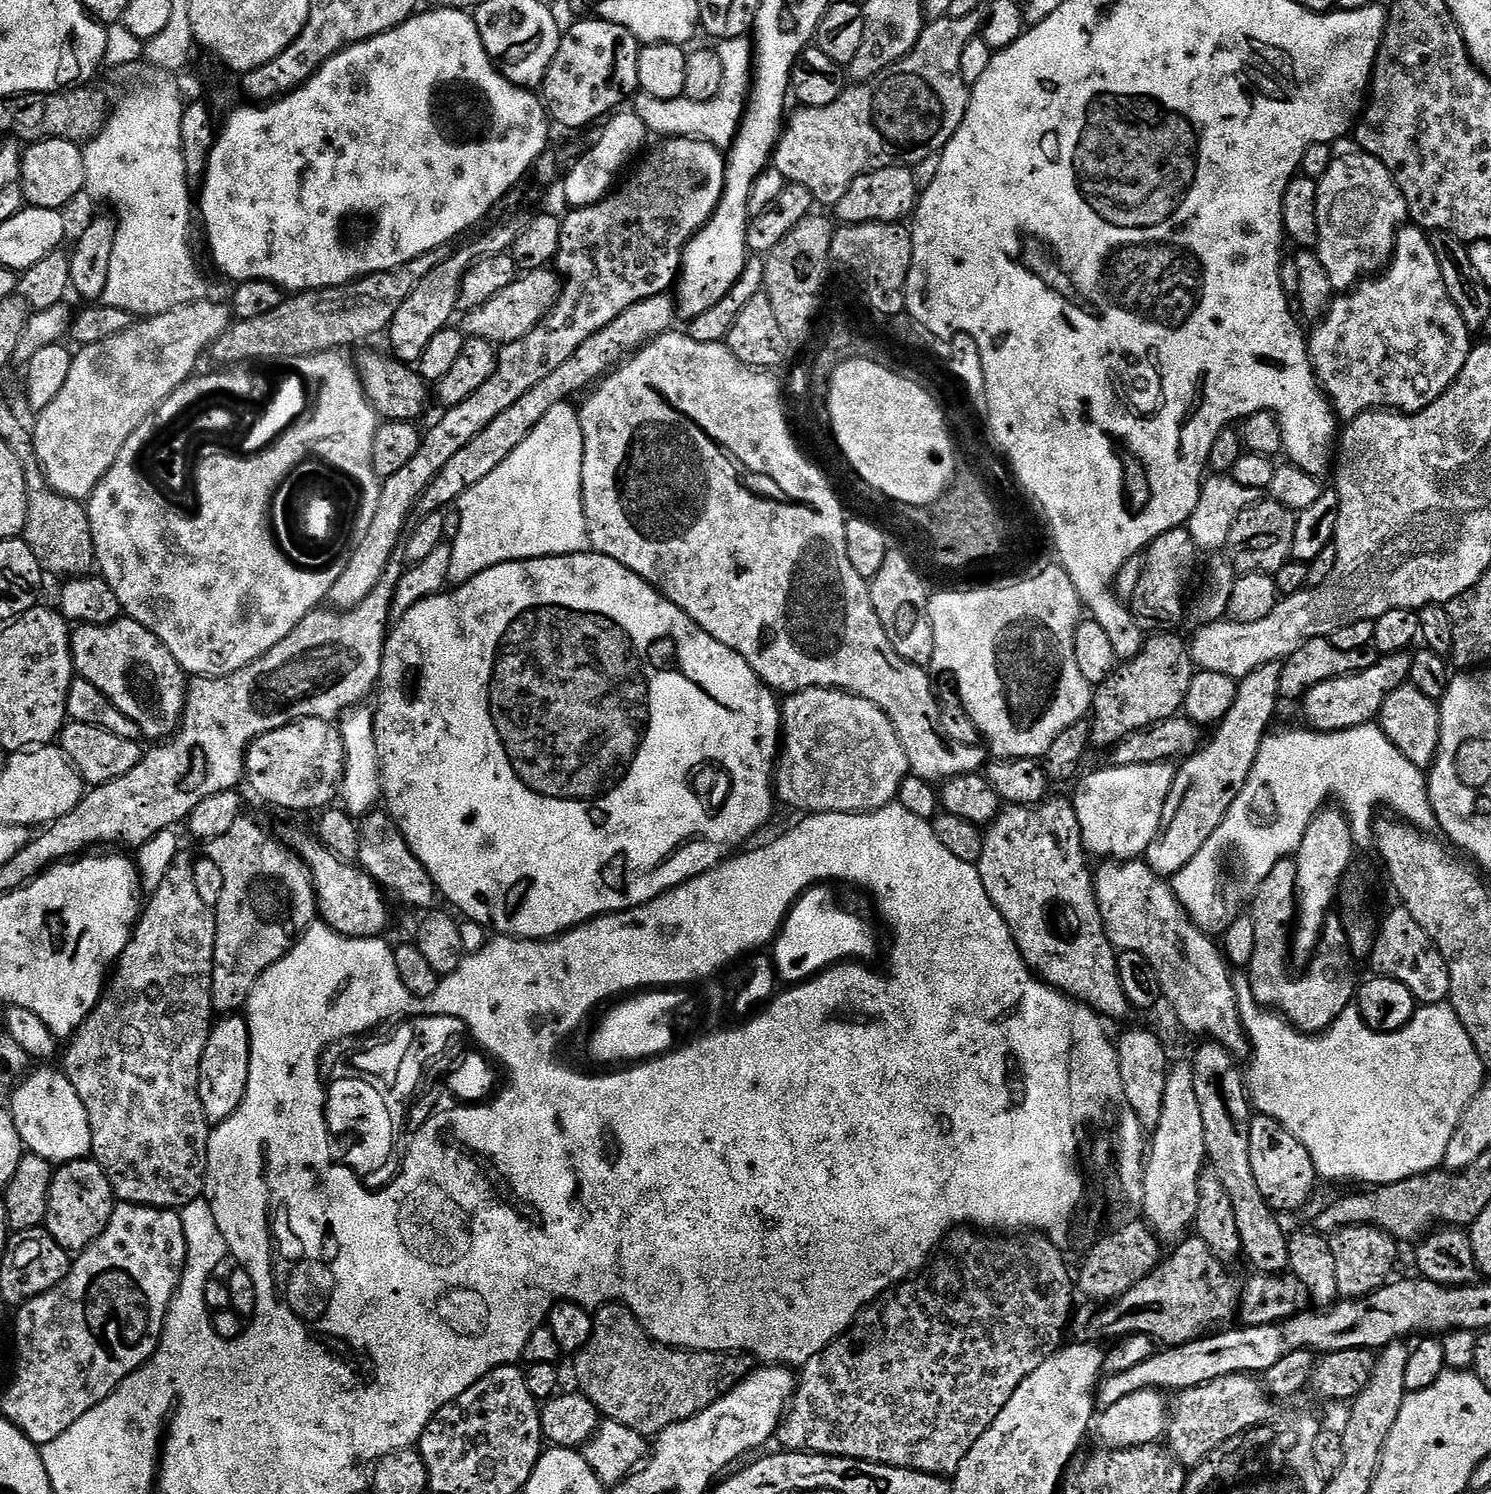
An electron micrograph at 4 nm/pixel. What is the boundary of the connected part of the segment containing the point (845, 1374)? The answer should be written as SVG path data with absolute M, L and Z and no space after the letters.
M971 1227L957 1228L944 1237L943 1244L934 1259L915 1278L909 1278L884 1293L879 1300L873 1300L852 1323L845 1335L839 1336L832 1344L827 1344L814 1358L803 1365L796 1381L796 1390L789 1400L784 1419L776 1430L775 1443L785 1452L813 1452L827 1456L841 1456L865 1460L875 1464L885 1464L895 1468L909 1468L915 1472L925 1472L931 1476L951 1477L958 1470L962 1458L970 1454L974 1442L990 1430L994 1418L1002 1414L1006 1402L1022 1386L1022 1382L1046 1358L1059 1352L1065 1343L1064 1331L1069 1331L1073 1319L1072 1292L1074 1296L1074 1276L1068 1273L1068 1264L1055 1244L1055 1239L1044 1234L981 1234Z

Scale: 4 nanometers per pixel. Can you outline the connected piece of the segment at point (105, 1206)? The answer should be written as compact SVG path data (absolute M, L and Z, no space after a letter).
M91 1158L71 1160L53 1171L48 1199L48 1233L70 1254L79 1254L89 1248L106 1230L112 1217L114 1197L112 1187L102 1166Z

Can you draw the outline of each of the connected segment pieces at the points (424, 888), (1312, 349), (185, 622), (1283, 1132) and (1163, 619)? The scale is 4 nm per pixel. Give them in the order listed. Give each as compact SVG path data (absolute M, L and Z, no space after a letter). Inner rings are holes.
M373 810L359 821L359 826L359 867L363 868L393 901L396 899L408 908L431 909L435 905L432 903L438 900L436 884L430 878L426 866L422 866L422 862L418 862L418 858L410 850L406 838L398 830L396 821L387 811Z
M1419 226L1401 227L1396 234L1396 247L1392 249L1392 259L1387 267L1371 278L1361 279L1355 288L1337 295L1316 327L1320 328L1314 329L1307 337L1308 357L1312 360L1312 370L1316 373L1321 388L1324 389L1324 395L1327 396L1332 411L1344 422L1359 416L1361 412L1373 410L1391 410L1401 414L1420 412L1426 406L1433 404L1458 378L1468 353L1474 347L1473 341L1468 341L1470 329L1466 326L1466 322L1462 322L1462 316L1458 314L1458 308L1454 306L1454 302L1450 302L1450 294L1446 294L1446 286L1442 282L1442 272L1438 270L1438 260L1434 258L1429 233Z
M333 350L333 351L330 351L330 352L319 352L319 353L318 353L318 354L314 354L314 355L313 355L313 356L303 356L303 357L302 357L302 358L298 358L298 359L297 359L297 360L295 360L295 362L294 362L294 366L302 366L302 370L303 370L303 369L304 369L304 364L306 364L306 366L308 366L308 373L306 373L306 375L305 375L305 376L303 376L303 379L304 379L304 380L305 380L305 381L308 381L308 382L309 382L309 383L312 383L312 382L316 382L316 384L312 384L312 385L308 385L308 382L300 382L300 383L304 383L304 384L268 384L268 385L266 385L266 386L265 386L265 388L263 388L263 386L262 386L262 385L260 385L260 384L244 384L244 385L242 385L242 386L240 386L240 385L238 385L238 384L234 384L234 385L232 385L232 386L231 386L231 384L232 384L232 380L231 380L231 378L230 378L230 377L228 377L228 376L227 376L227 374L226 374L226 373L224 373L224 372L227 372L227 371L224 371L224 370L216 370L216 371L220 371L220 372L212 372L212 373L210 373L210 374L209 374L209 376L200 376L200 375L201 375L201 374L193 374L193 375L191 375L191 376L189 376L189 377L188 377L188 381L187 381L187 382L185 382L185 384L183 384L183 385L182 385L182 386L178 386L178 387L177 387L177 388L176 388L176 389L174 389L174 390L173 390L173 392L171 392L171 394L170 394L170 395L169 395L169 396L167 396L167 397L166 397L166 398L165 398L165 399L164 399L164 401L163 401L163 402L161 402L161 403L160 403L160 404L159 404L159 405L158 405L158 407L156 407L156 408L155 408L155 410L153 410L153 412L152 412L152 415L151 415L151 416L150 416L150 417L149 417L149 420L148 420L148 421L144 421L144 422L143 422L143 423L141 423L141 424L140 424L140 425L139 425L139 426L138 426L138 430L134 430L134 434L130 434L130 438L126 438L126 442L125 442L125 443L124 443L124 445L123 445L123 446L122 446L122 450L121 450L121 451L120 451L120 453L119 453L119 454L118 454L118 458L117 458L117 459L116 459L116 461L115 461L115 462L114 462L114 466L110 466L110 470L109 470L109 471L108 471L108 472L107 472L107 473L106 473L106 474L105 474L105 476L103 476L103 478L101 478L101 479L100 479L100 481L99 481L99 482L98 482L98 486L97 486L97 487L96 487L96 489L95 489L95 490L94 490L94 491L93 491L93 492L92 492L92 494L91 494L91 496L89 496L89 497L88 497L88 499L87 499L87 501L86 501L86 507L87 507L87 509L88 509L88 517L89 517L89 518L90 518L90 530L91 530L91 531L92 531L92 537L93 537L93 538L94 538L94 546L95 546L95 547L96 547L96 568L97 568L97 569L98 569L98 572L99 572L99 575L101 575L101 576L103 576L103 578L104 578L104 580L105 580L105 581L106 581L106 582L110 582L110 590L114 590L114 594L118 594L118 602L119 602L119 603L120 603L120 607L121 607L121 609L122 609L122 612L123 612L123 615L124 615L124 616L125 616L125 617L127 617L127 619L129 619L129 620L133 620L133 621L134 621L134 622L138 622L138 623L139 623L139 624L141 624L141 625L142 625L142 626L146 626L146 630L150 630L150 631L151 631L151 632L152 632L152 633L154 633L154 634L155 634L155 636L156 636L156 637L158 637L158 638L159 638L159 639L160 639L160 640L161 640L161 641L162 641L162 643L164 643L164 645L165 645L165 646L166 646L166 650L170 650L170 654L174 654L174 658L175 658L175 659L176 659L176 660L177 660L177 661L178 661L178 663L180 663L180 666L181 666L181 668L183 668L183 669L184 669L184 671L185 671L185 673L187 673L187 675L188 675L188 676L189 676L189 677L192 677L192 678L195 678L195 677L197 677L197 676L229 676L229 675L230 675L230 673L231 673L231 672L233 672L233 671L234 671L234 670L242 670L242 669L243 669L243 668L245 668L245 667L246 667L246 666L250 666L250 662L254 662L254 661L255 661L255 660L257 660L257 659L258 659L258 658L262 658L262 654L266 654L266 653L267 653L267 652L269 652L269 651L270 651L270 650L274 650L274 646L278 646L278 642L282 642L282 638L286 638L286 634L290 634L290 630L294 630L294 626L298 626L298 622L302 622L302 618L306 618L306 614L310 614L310 613L311 613L311 612L314 612L314 611L316 611L316 609L317 609L317 608L319 608L319 607L321 607L321 605L323 605L323 604L324 604L324 603L325 603L325 600L326 600L326 597L327 597L327 594L328 594L328 591L329 591L329 590L330 590L330 586L334 586L334 582L338 582L338 574L342 574L342 570L346 570L346 562L350 562L350 554L354 554L354 550L355 550L355 549L356 549L356 547L357 547L357 546L358 546L358 542L350 542L350 540L348 540L348 538L346 538L346 536L344 536L344 534L342 534L342 532L336 532L336 534L332 534L332 536L330 536L330 538L318 538L318 536L316 536L316 534L312 534L312 532L308 532L308 520L310 520L310 508L312 508L312 504L314 504L314 502L316 502L316 500L320 500L320 502L344 502L344 488L346 488L346 486L348 486L348 484L358 484L358 486L362 486L362 488L365 488L365 494L362 494L362 518L360 518L360 520L362 520L362 524L356 524L356 526L358 526L358 528L360 528L360 537L362 537L362 538L366 538L366 530L370 530L370 522L374 522L374 510L378 510L378 498L379 498L379 497L380 497L380 486L381 486L381 483L382 483L382 482L381 482L381 480L379 480L379 479L378 479L378 477L377 477L377 476L376 476L376 475L375 475L375 474L374 474L374 466L373 466L373 465L372 465L372 451L373 451L373 450L374 450L374 434L375 434L375 433L376 433L376 429L377 429L377 427L378 427L378 417L377 417L377 414L376 414L376 412L375 412L375 410L374 410L374 409L372 409L372 403L371 403L371 402L369 402L369 400L368 400L368 396L367 396L367 394L365 394L365 393L364 393L364 385L363 385L363 384L361 384L361 382L360 382L360 374L359 374L359 371L358 371L358 368L357 368L357 365L356 365L356 364L355 364L355 363L353 363L353 361L352 361L352 364L351 364L351 362L350 362L350 361L348 361L348 360L347 360L347 358L346 358L346 357L344 357L344 356L347 356L347 355L345 355L345 353L344 353L344 352L343 352L343 351L340 351L340 350ZM230 386L231 386L231 388L230 388L230 390L229 390L229 392L228 392L228 393L226 393L226 394L225 394L225 396L224 396L224 412L212 412L212 413L210 413L210 414L209 414L209 416L208 416L208 424L204 424L204 425L202 425L202 426L201 426L201 428L196 428L196 429L194 429L194 430L193 430L193 432L192 432L192 448L168 448L168 449L166 449L166 450L165 450L165 452L164 452L164 497L163 497L163 496L162 496L162 495L161 495L161 494L160 494L160 493L159 493L159 492L158 492L158 491L157 491L157 490L156 490L156 489L155 489L155 488L154 488L154 487L153 487L153 486L152 486L152 485L151 485L151 484L150 484L150 483L149 483L149 482L148 482L148 480L147 480L147 478L146 478L146 477L144 477L144 476L143 476L143 474L142 474L142 473L140 473L140 470L139 470L139 468L138 468L138 467L137 467L137 466L136 466L136 462L137 462L137 460L138 460L138 458L139 458L139 456L140 456L140 455L142 455L142 454L143 454L143 452L144 452L144 447L146 447L146 446L147 446L147 444L148 444L148 442L149 442L149 440L150 440L150 435L152 435L152 434L153 434L153 432L154 432L154 430L153 430L153 428L154 428L154 429L156 429L156 430L160 430L160 429L162 429L162 428L163 428L163 426L164 426L164 425L166 425L166 424L170 424L170 423L172 423L172 422L173 422L173 421L174 421L174 420L175 420L175 419L176 419L176 418L177 418L177 417L178 417L178 416L180 416L180 415L182 415L182 414L183 414L183 412L184 412L184 411L186 411L186 410L187 410L187 408L190 408L190 407L192 407L192 406L193 406L193 405L194 405L194 404L196 404L196 403L198 403L198 402L199 402L199 400L200 400L200 399L202 399L202 398L203 398L203 396L210 396L210 395L212 395L212 394L213 394L213 393L214 393L214 392L224 392L224 391L226 391L226 390L227 390L227 388L228 388L228 387L230 387ZM316 400L320 400L320 404L318 404L318 408L320 408L320 412L318 412L318 416L308 416L308 414L310 414L310 412L312 412L312 408L316 408ZM200 496L204 496L204 500L212 500L212 504L204 504L204 512L200 512ZM291 552L320 552L320 572L303 572L303 570L302 570L302 569L300 569L300 568L299 568L299 566L298 566L298 565L296 565L296 564L291 564L291 562L290 562L290 561L288 561L288 558L286 558L286 554L291 554Z
M1259 1114L1253 1115L1250 1126L1250 1167L1254 1169L1254 1179L1258 1182L1258 1190L1262 1190L1262 1198L1277 1214L1298 1211L1318 1185L1316 1167L1306 1146L1302 1146L1302 1142L1281 1124Z
M1184 526L1166 530L1166 534L1154 538L1154 542L1148 545L1143 553L1142 579L1138 581L1130 601L1134 622L1146 634L1176 632L1184 616L1186 620L1184 595L1187 594L1188 583L1196 572L1196 556L1198 549L1194 538Z

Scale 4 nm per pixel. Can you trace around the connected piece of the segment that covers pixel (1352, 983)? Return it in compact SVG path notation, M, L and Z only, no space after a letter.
M1289 858L1278 861L1262 883L1255 885L1256 897L1250 909L1254 924L1254 954L1246 967L1246 988L1260 1007L1283 1016L1296 1031L1319 1034L1339 1018L1342 1010L1353 1007L1358 991L1356 964L1341 917L1332 914L1324 923L1324 933L1320 935L1315 956L1301 971L1304 972L1301 976L1292 976L1290 929L1296 914L1297 878L1296 861Z

